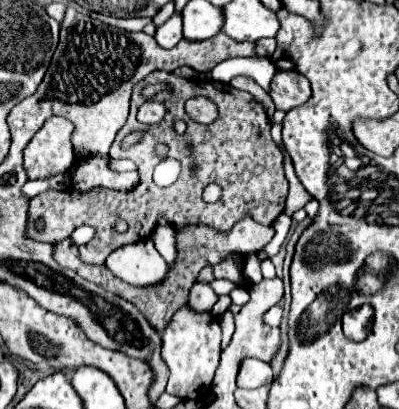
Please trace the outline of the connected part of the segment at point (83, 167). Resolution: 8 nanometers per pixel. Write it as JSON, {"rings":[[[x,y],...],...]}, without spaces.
{"rings":[[[90,153],[86,159],[78,161],[72,167],[72,185],[80,191],[88,191],[92,187],[106,187],[114,191],[130,191],[138,183],[138,173],[116,173],[108,169],[108,157],[100,153]]]}

